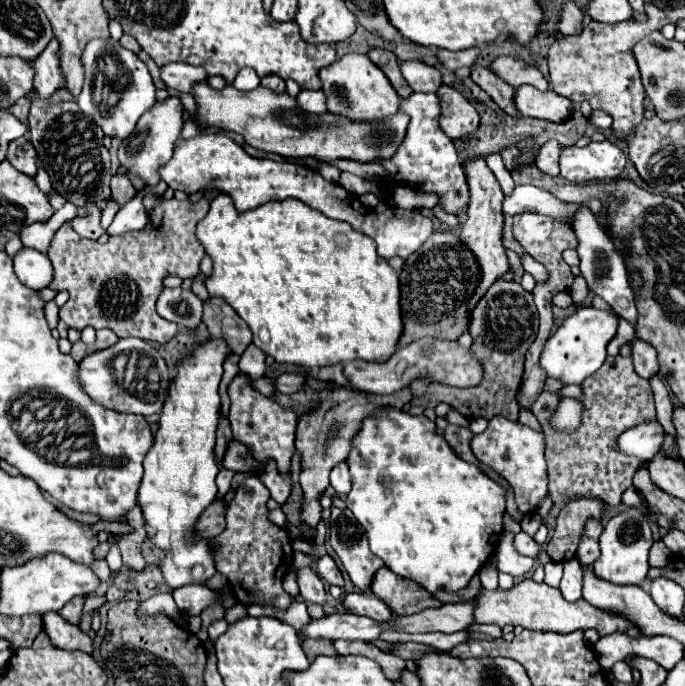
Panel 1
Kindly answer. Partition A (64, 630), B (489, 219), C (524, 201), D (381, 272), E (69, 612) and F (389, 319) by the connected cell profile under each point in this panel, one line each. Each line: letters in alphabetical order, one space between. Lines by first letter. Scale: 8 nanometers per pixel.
A
B
C
D F
E

